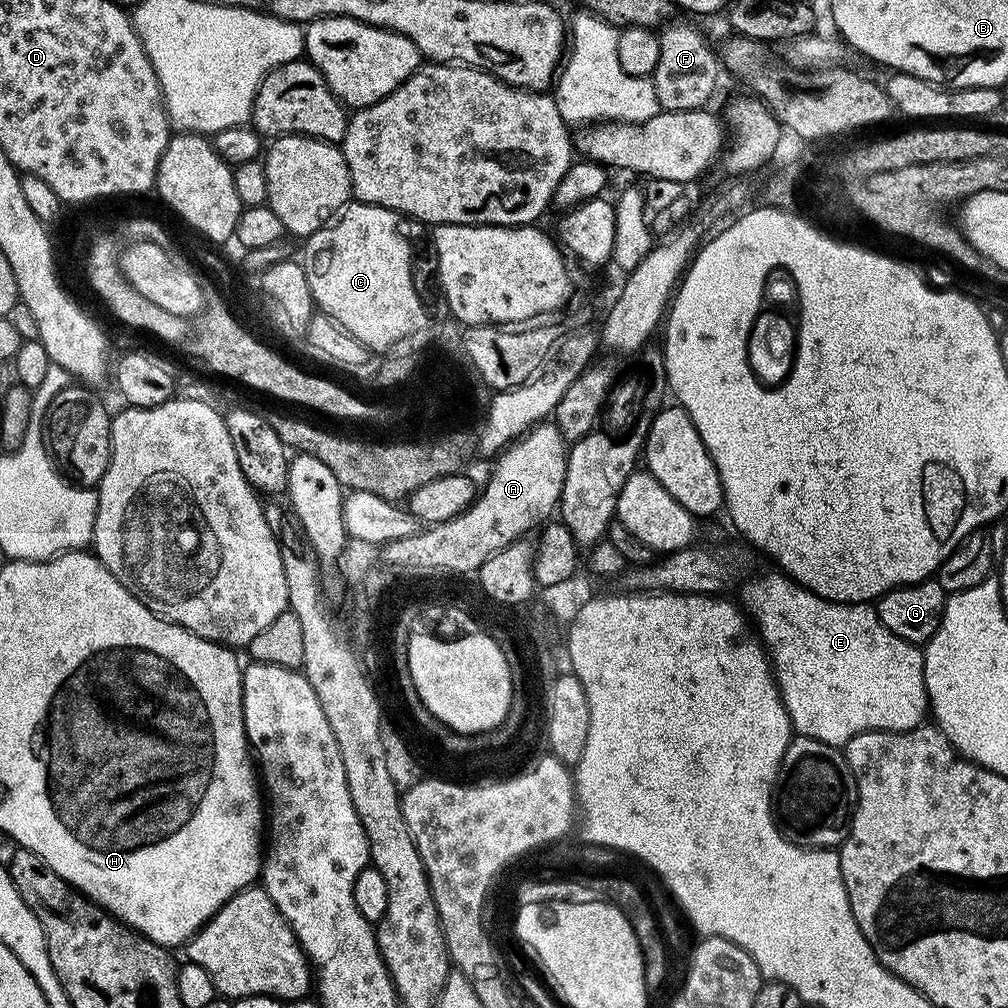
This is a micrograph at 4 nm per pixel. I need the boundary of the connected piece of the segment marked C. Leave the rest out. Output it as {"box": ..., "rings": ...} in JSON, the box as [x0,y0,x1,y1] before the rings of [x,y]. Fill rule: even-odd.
{"box":[302,202,428,354],"rings":[[[352,202],[339,213],[338,219],[331,227],[325,226],[319,228],[313,236],[309,236],[303,241],[304,257],[302,257],[302,263],[304,273],[306,274],[306,282],[310,282],[310,294],[312,295],[313,305],[323,315],[335,321],[340,328],[347,332],[349,336],[356,339],[359,344],[364,344],[365,347],[371,349],[376,354],[386,351],[387,348],[394,347],[399,340],[404,340],[407,336],[412,336],[415,332],[422,331],[428,324],[428,316],[424,313],[424,304],[420,301],[420,296],[416,293],[415,286],[412,285],[412,244],[408,241],[408,228],[404,224],[407,224],[405,217],[401,216],[399,212],[395,212],[389,208],[380,208],[377,204]]]}

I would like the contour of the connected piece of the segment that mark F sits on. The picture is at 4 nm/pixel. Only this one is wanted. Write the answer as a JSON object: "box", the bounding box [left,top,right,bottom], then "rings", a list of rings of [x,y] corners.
{"box":[650,22,722,112],"rings":[[[669,22],[663,25],[659,33],[660,45],[658,46],[658,66],[650,77],[654,91],[658,96],[661,109],[665,112],[689,112],[695,108],[703,109],[704,104],[716,92],[716,83],[722,76],[722,60],[714,49],[708,45],[708,40],[692,24],[676,24]]]}

